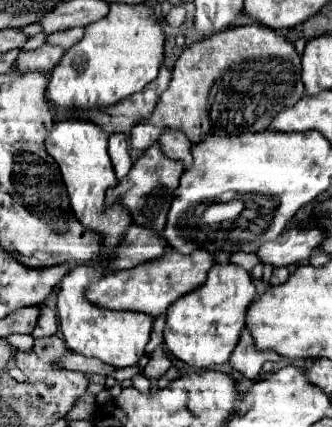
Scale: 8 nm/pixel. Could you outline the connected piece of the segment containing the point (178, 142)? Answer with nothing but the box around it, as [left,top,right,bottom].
[158,130,192,168]

